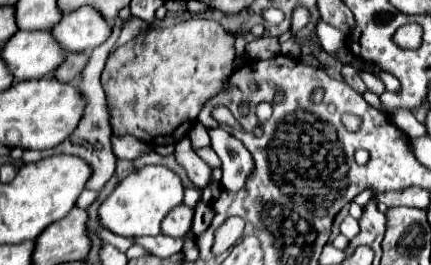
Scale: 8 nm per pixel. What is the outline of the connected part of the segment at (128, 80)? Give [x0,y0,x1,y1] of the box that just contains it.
[101,19,235,159]

